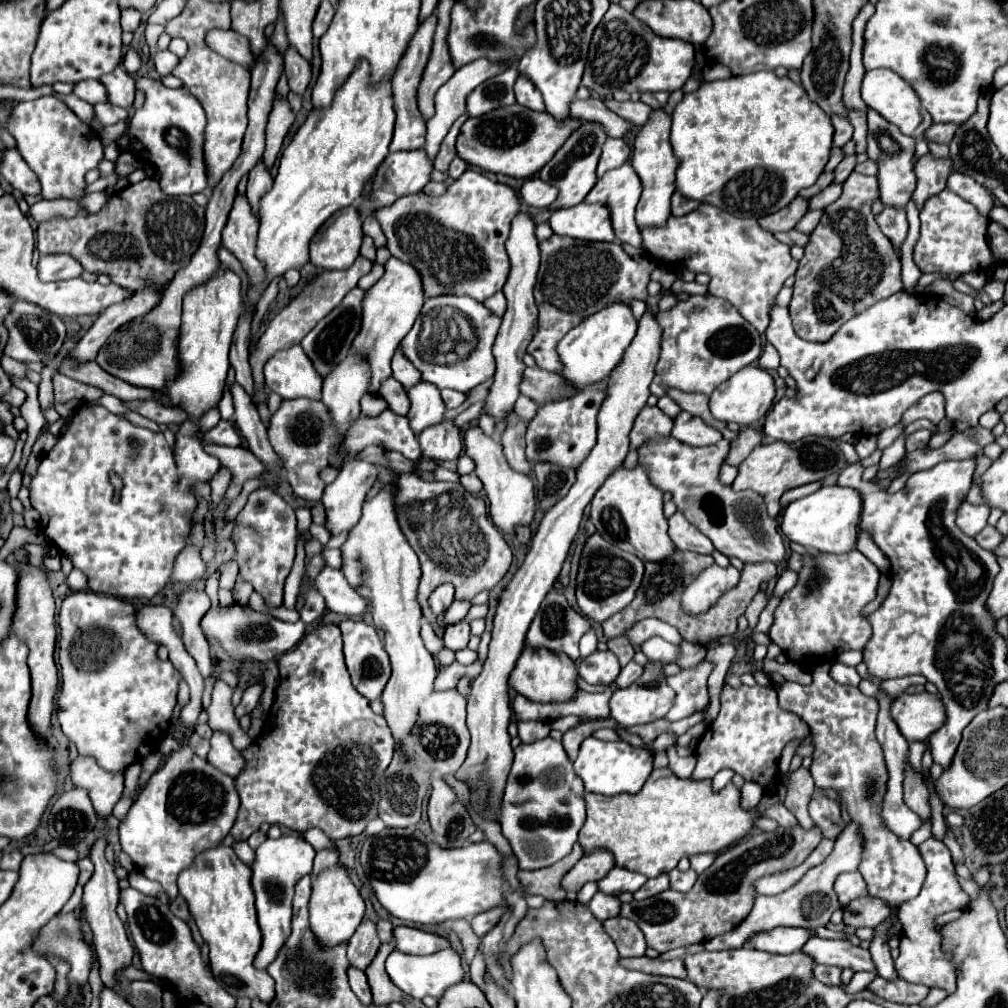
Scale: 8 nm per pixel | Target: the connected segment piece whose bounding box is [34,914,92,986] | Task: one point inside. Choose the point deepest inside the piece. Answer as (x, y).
(62, 936)

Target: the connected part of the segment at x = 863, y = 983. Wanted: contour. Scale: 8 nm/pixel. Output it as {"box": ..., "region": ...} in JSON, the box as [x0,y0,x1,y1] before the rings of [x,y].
{"box":[845,972,876,994],"region":[[[856,972],[848,985],[845,986],[845,991],[847,993],[853,994],[859,991],[862,991],[872,982],[872,980],[876,977],[876,972]]]}

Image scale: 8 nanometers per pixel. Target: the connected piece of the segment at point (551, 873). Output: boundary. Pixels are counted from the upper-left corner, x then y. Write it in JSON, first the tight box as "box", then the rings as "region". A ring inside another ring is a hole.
{"box":[518,844,584,900],"region":[[[574,844],[572,852],[562,858],[560,862],[556,862],[554,866],[542,868],[542,870],[532,870],[532,872],[518,872],[518,880],[524,884],[524,890],[528,894],[540,894],[546,900],[564,900],[566,898],[566,890],[562,890],[560,882],[564,878],[564,874],[584,856],[584,848],[580,844]]]}

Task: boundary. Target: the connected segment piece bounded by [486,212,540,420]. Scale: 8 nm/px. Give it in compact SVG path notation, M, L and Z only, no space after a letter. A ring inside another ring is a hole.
M520 212L514 220L512 220L512 230L510 230L510 238L506 242L506 250L512 262L510 268L510 276L508 282L504 286L504 294L508 298L508 310L502 318L502 326L500 332L496 336L494 342L494 358L496 358L496 372L494 372L494 384L490 388L490 394L486 398L488 404L488 412L492 416L496 416L496 420L502 420L504 414L514 406L520 390L520 378L524 372L524 354L528 344L532 342L536 330L538 330L538 308L534 302L534 284L536 284L536 274L538 274L538 266L540 266L540 250L538 250L538 240L536 240L536 224L532 222L532 218L524 212Z

